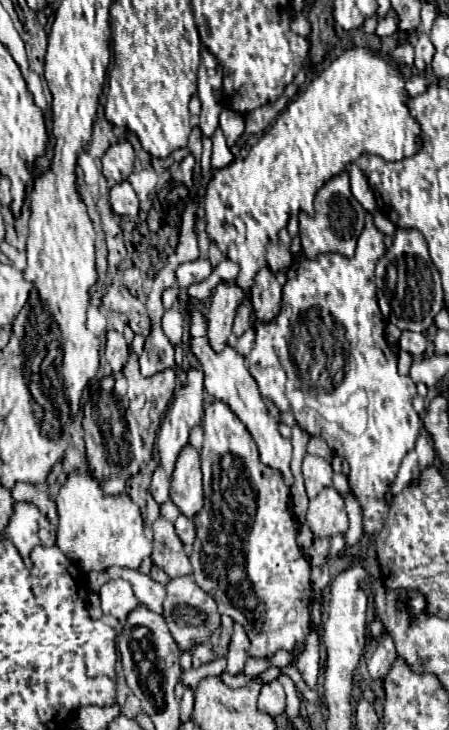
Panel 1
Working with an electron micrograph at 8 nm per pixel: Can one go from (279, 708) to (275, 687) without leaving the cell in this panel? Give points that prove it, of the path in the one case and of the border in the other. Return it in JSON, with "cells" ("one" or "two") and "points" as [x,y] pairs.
{"cells":"one","points":[[280,698]]}

